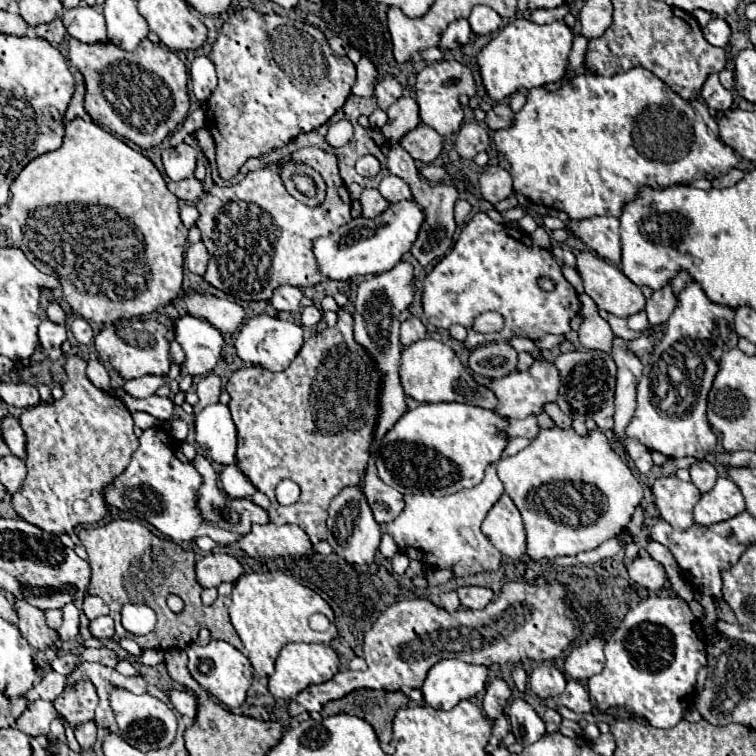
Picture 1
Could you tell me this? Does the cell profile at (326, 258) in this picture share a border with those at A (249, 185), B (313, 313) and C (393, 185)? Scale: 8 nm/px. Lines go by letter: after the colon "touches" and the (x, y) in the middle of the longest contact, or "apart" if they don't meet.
A: touches (321, 236)
B: apart
C: touches (400, 201)

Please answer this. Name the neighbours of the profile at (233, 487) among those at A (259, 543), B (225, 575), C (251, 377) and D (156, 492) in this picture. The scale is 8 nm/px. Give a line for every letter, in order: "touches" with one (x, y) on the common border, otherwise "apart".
A: apart
B: apart
C: touches (246, 477)
D: apart

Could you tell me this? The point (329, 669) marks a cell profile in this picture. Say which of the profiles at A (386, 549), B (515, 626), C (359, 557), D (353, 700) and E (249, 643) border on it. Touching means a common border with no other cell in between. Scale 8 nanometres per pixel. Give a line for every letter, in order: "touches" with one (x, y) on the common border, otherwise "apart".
A: apart
B: touches (315, 684)
C: apart
D: apart
E: touches (293, 642)

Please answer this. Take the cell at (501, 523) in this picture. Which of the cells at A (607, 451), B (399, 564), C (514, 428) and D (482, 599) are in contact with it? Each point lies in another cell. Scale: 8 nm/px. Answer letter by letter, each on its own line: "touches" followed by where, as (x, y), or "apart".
A: touches (520, 516)
B: apart
C: apart
D: apart

